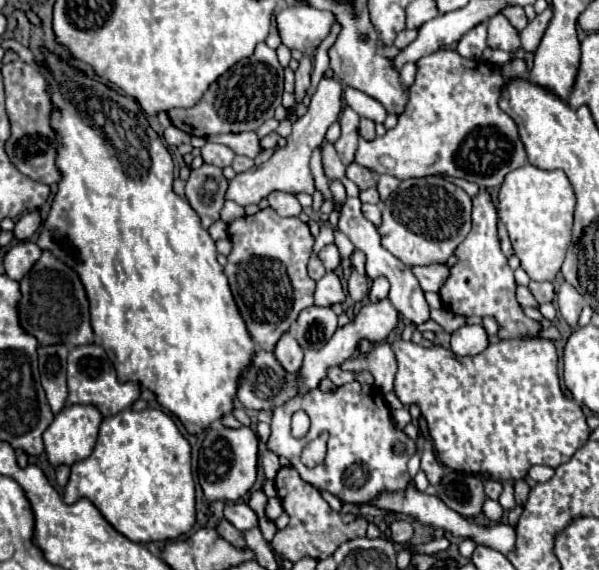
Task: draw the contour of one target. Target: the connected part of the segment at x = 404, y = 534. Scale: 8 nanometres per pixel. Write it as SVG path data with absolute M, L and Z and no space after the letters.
M393 520L389 528L391 528L391 540L397 544L407 544L409 538L413 536L413 526L405 520Z

